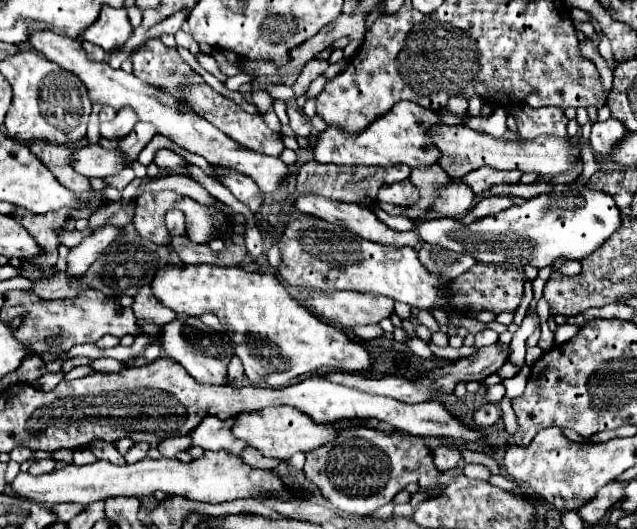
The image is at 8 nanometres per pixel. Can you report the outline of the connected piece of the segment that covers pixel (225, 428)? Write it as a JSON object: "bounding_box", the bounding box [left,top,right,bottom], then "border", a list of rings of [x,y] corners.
{"bounding_box":[192,417,250,453],"border":[[[206,417],[192,433],[192,441],[194,445],[200,445],[206,451],[228,451],[228,453],[240,453],[242,449],[250,447],[246,445],[246,441],[238,441],[238,437],[234,437],[232,433],[234,421],[232,419],[218,419],[218,417]]]}

